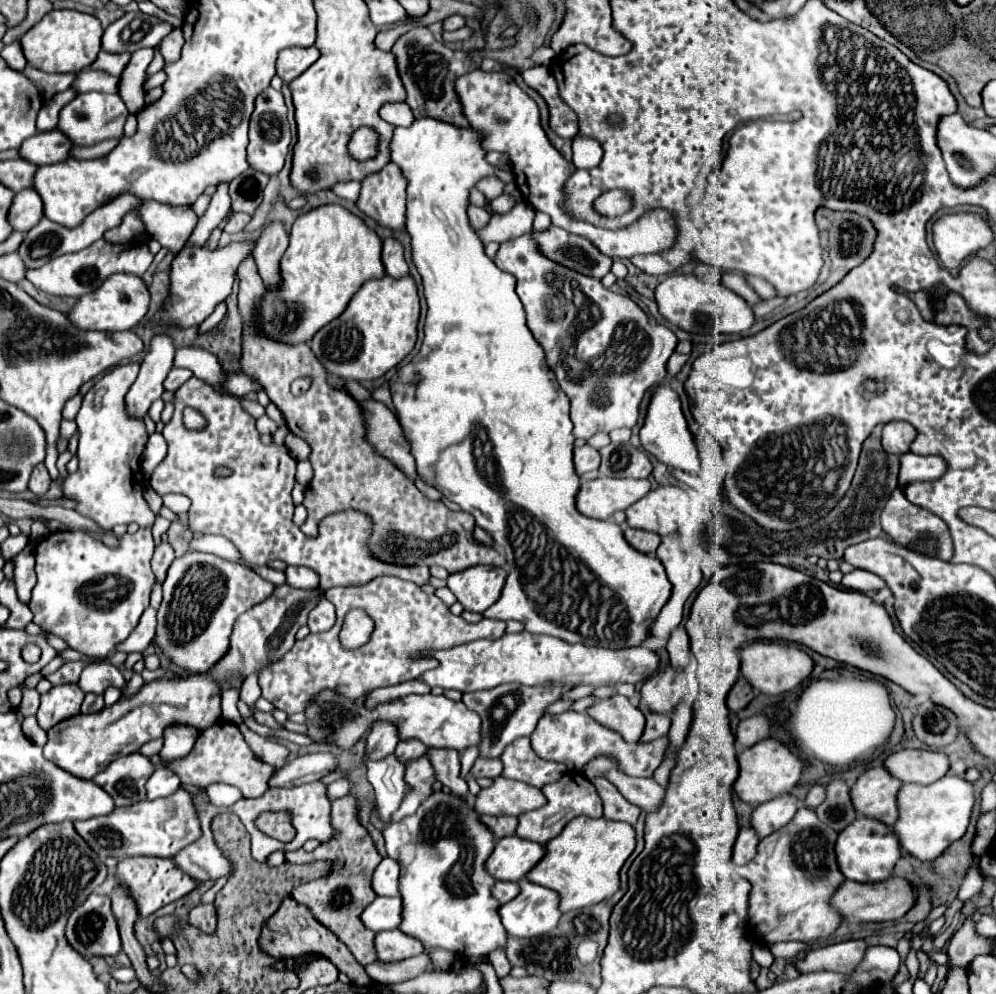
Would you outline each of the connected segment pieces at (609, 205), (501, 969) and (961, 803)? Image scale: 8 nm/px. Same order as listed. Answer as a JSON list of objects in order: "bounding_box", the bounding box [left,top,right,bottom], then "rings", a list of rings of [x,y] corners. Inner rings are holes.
[{"bounding_box":[593,189,631,217],"rings":[[[611,189],[603,193],[603,197],[599,197],[593,207],[603,217],[619,217],[631,209],[631,197],[627,197],[627,193],[621,189]]]},{"bounding_box":[488,948,512,978],"rings":[[[505,948],[492,951],[488,955],[488,958],[490,963],[493,965],[498,978],[510,975],[512,965],[509,963],[506,957]]]},{"bounding_box":[893,775,973,861],"rings":[[[945,775],[931,785],[903,785],[897,795],[897,805],[899,819],[893,829],[901,849],[919,861],[931,861],[939,857],[951,841],[963,837],[973,809],[973,785],[955,775]]]}]

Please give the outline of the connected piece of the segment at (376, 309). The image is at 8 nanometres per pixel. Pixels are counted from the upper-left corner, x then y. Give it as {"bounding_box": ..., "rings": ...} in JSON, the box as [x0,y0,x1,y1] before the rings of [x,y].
{"bounding_box":[311,275,419,381],"rings":[[[407,275],[403,279],[371,279],[353,295],[345,313],[327,323],[311,339],[311,351],[327,373],[345,381],[379,379],[397,367],[415,347],[419,321],[419,295],[415,281]]]}

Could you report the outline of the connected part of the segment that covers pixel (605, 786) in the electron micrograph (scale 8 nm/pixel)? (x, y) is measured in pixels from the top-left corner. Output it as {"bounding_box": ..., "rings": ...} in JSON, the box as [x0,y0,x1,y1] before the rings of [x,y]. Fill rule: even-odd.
{"bounding_box":[593,777,641,825],"rings":[[[595,777],[593,785],[595,785],[595,789],[599,789],[599,793],[603,797],[607,819],[615,819],[615,821],[619,819],[629,825],[635,825],[641,812],[637,806],[631,805],[627,799],[623,799],[623,795],[603,777]]]}

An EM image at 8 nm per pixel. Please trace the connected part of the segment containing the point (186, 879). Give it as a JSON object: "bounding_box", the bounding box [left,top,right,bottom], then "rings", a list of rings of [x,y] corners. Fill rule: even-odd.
{"bounding_box":[115,857,197,917],"rings":[[[129,857],[119,861],[117,871],[115,871],[115,883],[121,885],[125,883],[127,891],[131,897],[135,897],[135,903],[139,905],[139,915],[149,917],[157,909],[181,899],[189,891],[197,887],[197,881],[191,879],[187,873],[183,873],[171,859],[161,859],[161,857]]]}

